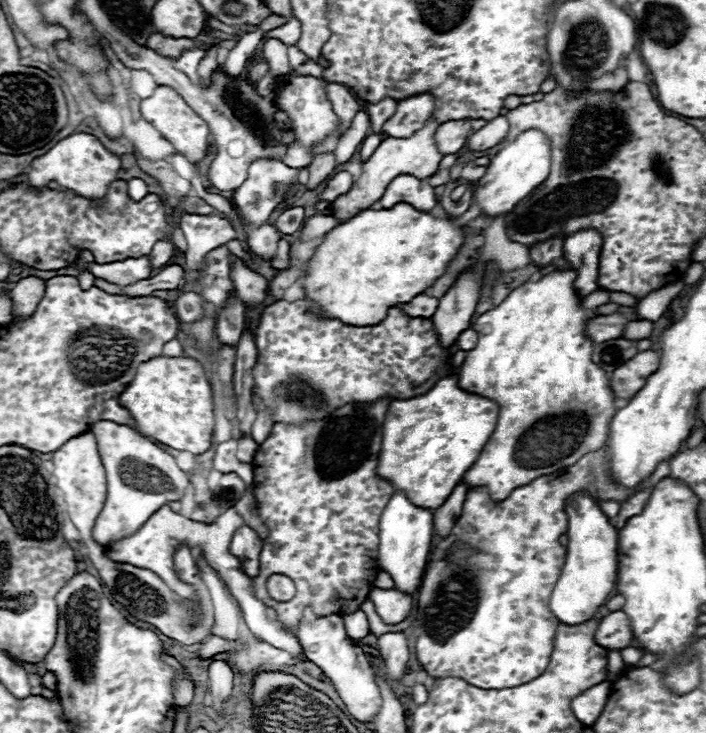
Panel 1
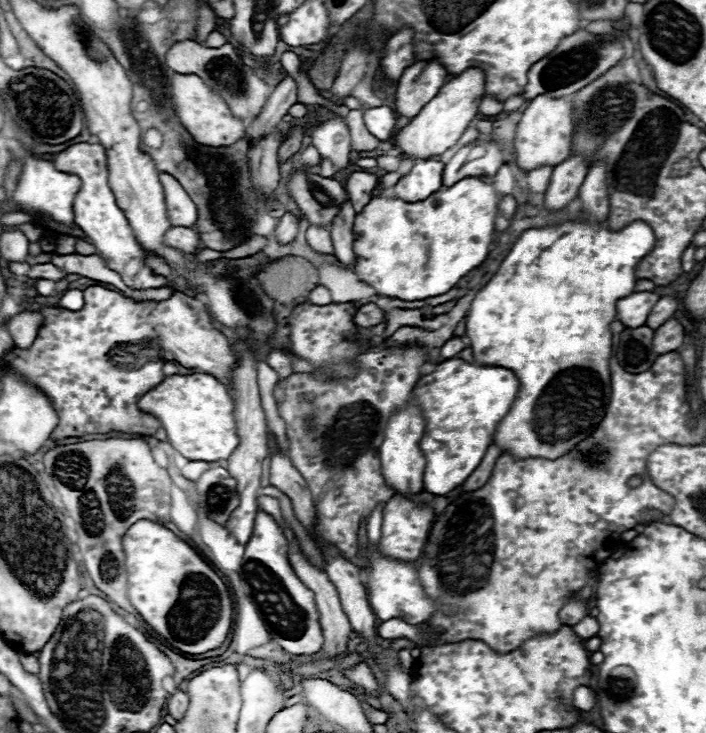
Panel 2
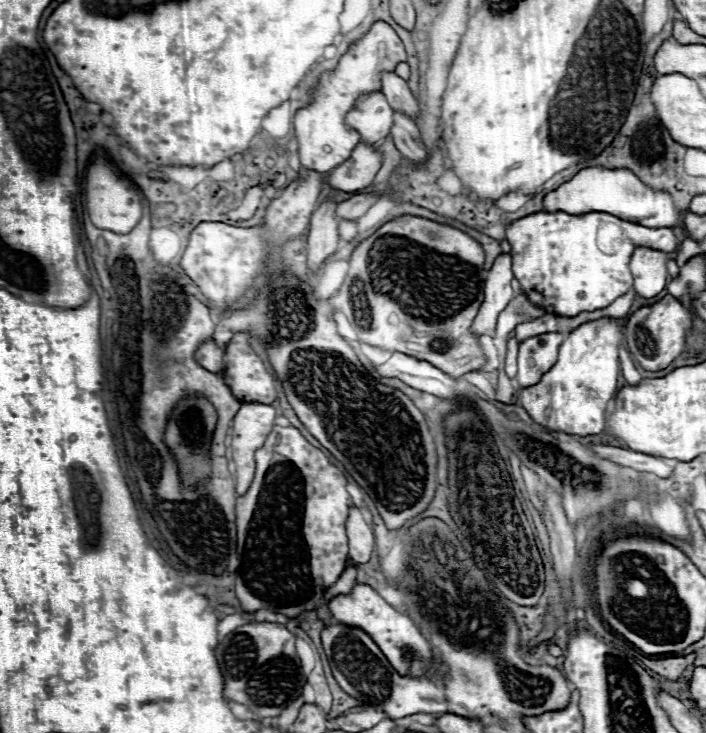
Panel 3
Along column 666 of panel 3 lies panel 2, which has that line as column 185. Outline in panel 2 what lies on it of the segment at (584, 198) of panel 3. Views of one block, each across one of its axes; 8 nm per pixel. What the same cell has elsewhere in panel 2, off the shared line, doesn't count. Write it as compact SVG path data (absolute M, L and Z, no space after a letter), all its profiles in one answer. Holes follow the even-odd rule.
M160 174L160 184L164 188L164 202L166 202L166 214L170 224L184 226L184 228L194 226L196 206L192 204L184 188L180 188L180 184L168 174Z

